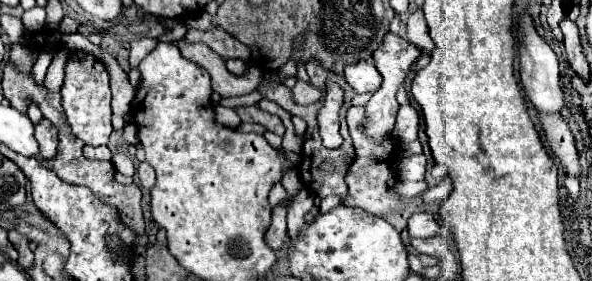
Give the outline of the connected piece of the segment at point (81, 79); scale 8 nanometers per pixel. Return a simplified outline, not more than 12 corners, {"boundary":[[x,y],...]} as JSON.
{"boundary":[[71,53],[61,87],[75,137],[105,145],[109,73],[93,55]]}

